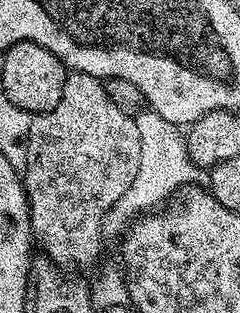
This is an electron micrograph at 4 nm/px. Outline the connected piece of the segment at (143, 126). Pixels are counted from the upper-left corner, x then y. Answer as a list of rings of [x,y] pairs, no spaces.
[[[150,108],[145,109],[145,114],[137,113],[135,120],[138,124],[138,140],[142,140],[142,161],[138,164],[138,173],[134,175],[130,188],[122,192],[115,209],[117,215],[121,214],[127,220],[155,211],[168,202],[164,194],[160,194],[160,178],[164,178],[164,186],[168,186],[172,178],[180,178],[184,188],[199,183],[202,178],[202,170],[188,155],[186,134],[181,127],[170,120],[162,120],[162,116],[158,116]]]

